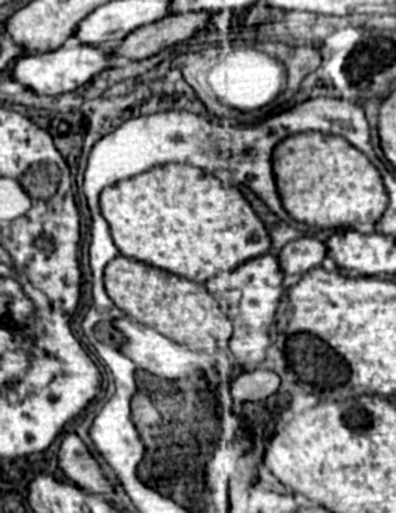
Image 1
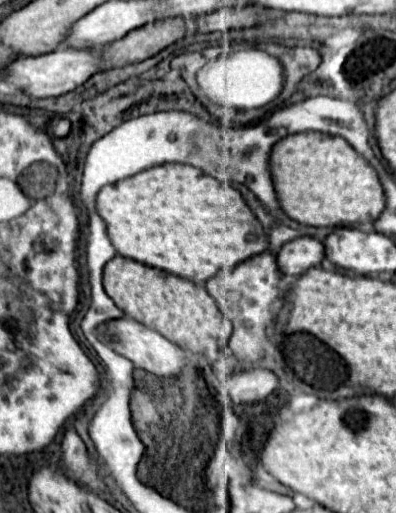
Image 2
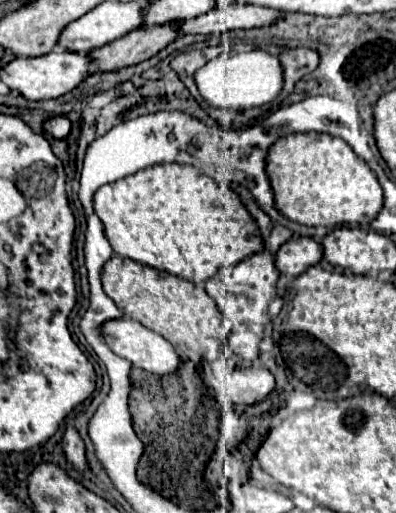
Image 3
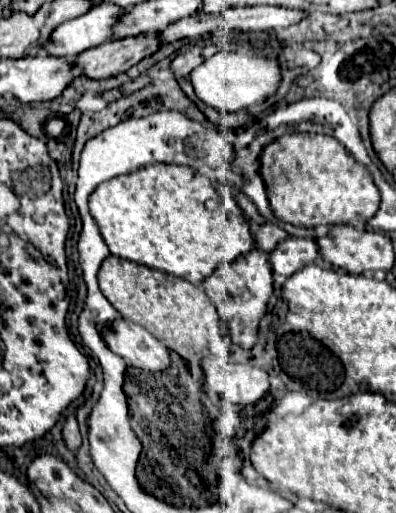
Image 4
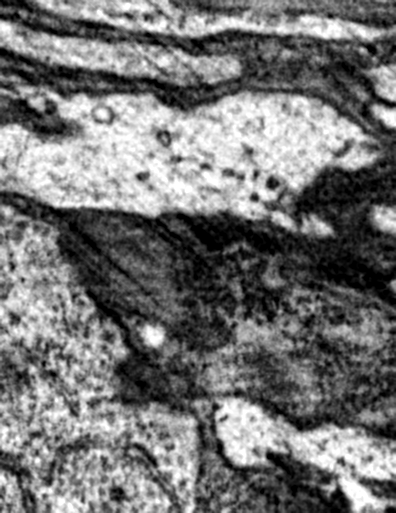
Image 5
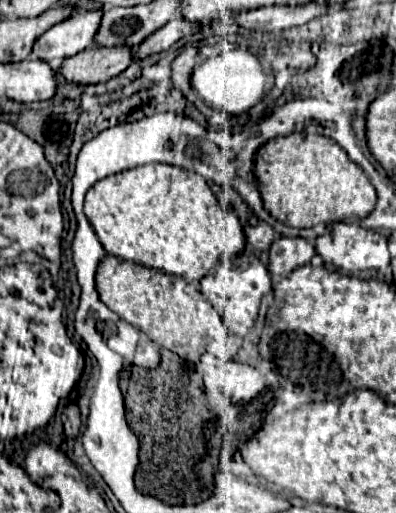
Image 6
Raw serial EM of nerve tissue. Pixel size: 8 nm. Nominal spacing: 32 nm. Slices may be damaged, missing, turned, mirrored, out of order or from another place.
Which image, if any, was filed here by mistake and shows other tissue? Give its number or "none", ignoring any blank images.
5

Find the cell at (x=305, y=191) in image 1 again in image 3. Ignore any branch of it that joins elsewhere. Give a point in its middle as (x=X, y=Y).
(x=316, y=180)

